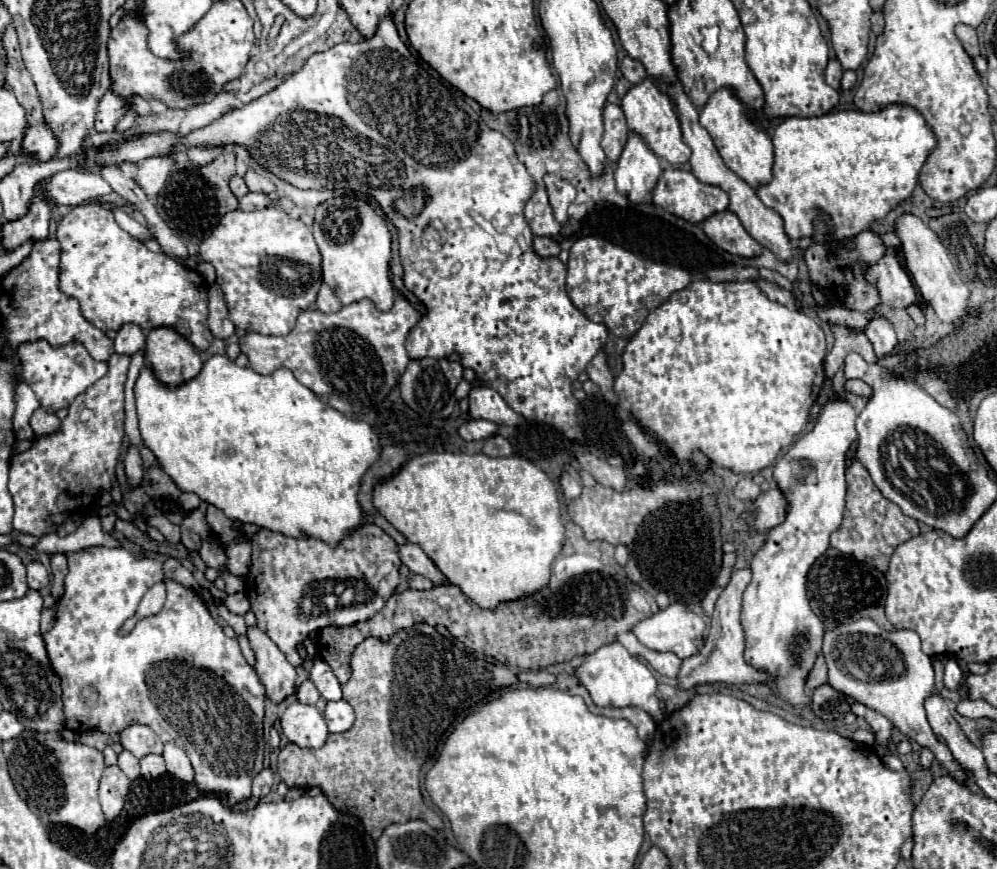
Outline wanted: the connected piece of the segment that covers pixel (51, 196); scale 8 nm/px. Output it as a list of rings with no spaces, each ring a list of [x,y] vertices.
[[[82,169],[60,171],[52,177],[46,177],[36,183],[36,189],[42,195],[46,195],[48,203],[54,207],[60,205],[76,207],[84,201],[110,193],[110,185],[98,173]]]

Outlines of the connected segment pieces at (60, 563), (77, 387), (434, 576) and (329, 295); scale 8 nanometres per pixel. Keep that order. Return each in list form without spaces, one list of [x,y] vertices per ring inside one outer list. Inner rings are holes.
[[[52,553],[52,597],[60,599],[64,595],[64,577],[68,573],[66,555]]]
[[[38,339],[32,343],[22,343],[18,347],[18,357],[22,361],[22,379],[32,387],[40,405],[48,413],[56,413],[60,409],[66,409],[74,401],[76,395],[86,391],[86,387],[96,383],[108,371],[108,363],[94,361],[90,357],[90,353],[86,351],[86,347],[78,341],[66,343],[62,347],[52,347],[44,339]]]
[[[406,543],[406,545],[400,545],[400,555],[402,555],[402,563],[412,571],[412,573],[418,573],[418,575],[424,575],[428,577],[434,585],[450,585],[450,581],[446,579],[446,575],[434,565],[434,561],[414,543]]]
[[[322,283],[318,297],[316,297],[316,309],[322,313],[336,313],[342,307],[342,303],[338,301],[338,297],[330,291],[330,287],[326,283]]]

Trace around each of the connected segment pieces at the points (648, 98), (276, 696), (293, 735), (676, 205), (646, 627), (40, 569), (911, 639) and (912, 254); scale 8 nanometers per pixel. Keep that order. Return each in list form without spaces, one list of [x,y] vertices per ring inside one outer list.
[[[644,79],[642,83],[630,87],[630,91],[622,99],[622,109],[628,119],[630,131],[638,133],[646,145],[662,159],[670,161],[672,165],[686,163],[690,159],[690,147],[682,141],[682,131],[680,131],[680,121],[674,111],[674,103],[668,95],[664,95],[652,79]]]
[[[248,627],[246,635],[256,655],[256,673],[266,689],[266,699],[272,703],[282,703],[296,689],[296,667],[292,667],[282,651],[272,643],[272,639],[258,631],[258,627]]]
[[[292,701],[288,705],[288,709],[280,719],[280,725],[282,725],[282,733],[300,747],[318,749],[326,743],[328,737],[324,715],[316,707],[298,701]]]
[[[666,169],[654,189],[654,195],[652,195],[652,201],[654,205],[660,205],[664,207],[666,211],[670,211],[672,215],[678,215],[690,223],[702,223],[706,217],[718,213],[718,211],[724,211],[728,207],[728,193],[722,191],[720,187],[714,187],[714,185],[706,185],[702,181],[698,181],[690,171],[684,171],[684,169]]]
[[[672,603],[664,611],[652,615],[648,619],[644,619],[642,623],[638,623],[638,627],[634,627],[632,633],[648,649],[654,649],[654,651],[672,651],[680,659],[686,659],[686,657],[696,655],[702,649],[702,645],[704,645],[704,629],[706,629],[706,621],[704,621],[702,613],[696,613],[686,603]]]
[[[40,561],[30,563],[26,569],[28,569],[28,587],[30,589],[42,589],[42,585],[46,587],[50,583],[50,575]]]
[[[858,619],[854,623],[826,631],[822,655],[828,665],[828,683],[858,703],[878,711],[904,735],[922,747],[928,747],[936,761],[958,781],[966,783],[968,775],[956,763],[950,749],[938,743],[924,711],[924,701],[934,689],[934,669],[928,655],[920,649],[920,637],[910,629],[884,631],[872,619]]]
[[[902,215],[896,221],[896,235],[902,241],[902,251],[904,251],[904,259],[906,259],[906,267],[912,275],[914,285],[920,289],[922,297],[926,303],[930,303],[936,311],[936,315],[950,325],[958,325],[962,319],[976,315],[978,309],[974,309],[972,305],[968,305],[970,299],[970,289],[966,287],[966,283],[960,279],[960,275],[956,273],[948,251],[944,249],[944,245],[940,243],[938,235],[924,225],[916,215]]]

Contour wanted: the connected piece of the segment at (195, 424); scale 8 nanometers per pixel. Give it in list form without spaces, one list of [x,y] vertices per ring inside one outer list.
[[[212,355],[204,363],[202,371],[192,381],[188,381],[184,385],[178,385],[178,387],[166,387],[166,385],[162,385],[154,377],[154,373],[148,367],[144,367],[140,371],[138,381],[136,381],[134,393],[136,393],[136,411],[138,411],[142,441],[160,459],[162,471],[166,475],[170,475],[174,479],[174,483],[182,491],[192,491],[202,501],[216,505],[232,521],[238,519],[242,523],[254,523],[258,527],[266,527],[270,531],[278,531],[278,533],[288,535],[288,537],[314,537],[314,539],[320,539],[320,541],[328,543],[330,547],[336,547],[354,527],[360,527],[362,525],[364,515],[362,515],[362,507],[358,503],[358,489],[360,489],[362,475],[380,457],[380,441],[378,441],[378,435],[372,431],[372,427],[366,421],[350,419],[350,417],[342,415],[340,411],[332,409],[330,405],[326,405],[314,391],[310,391],[308,387],[304,387],[302,383],[298,383],[288,369],[276,369],[272,375],[260,375],[260,373],[252,371],[250,367],[238,367],[226,355]]]

